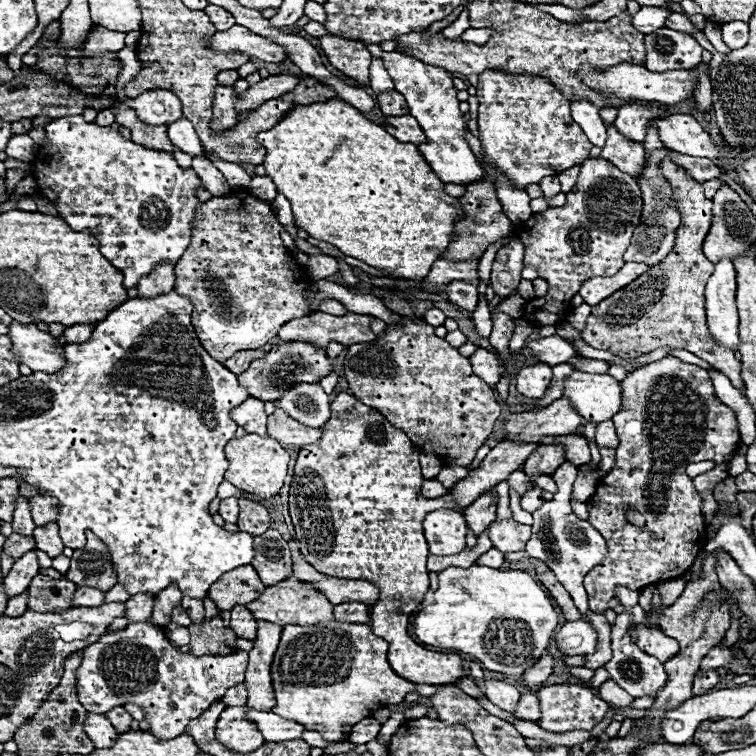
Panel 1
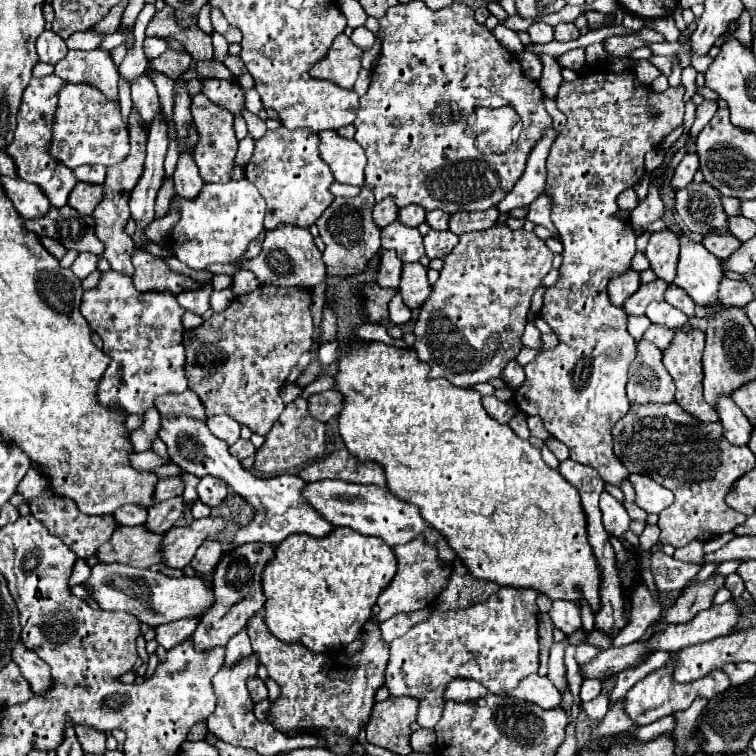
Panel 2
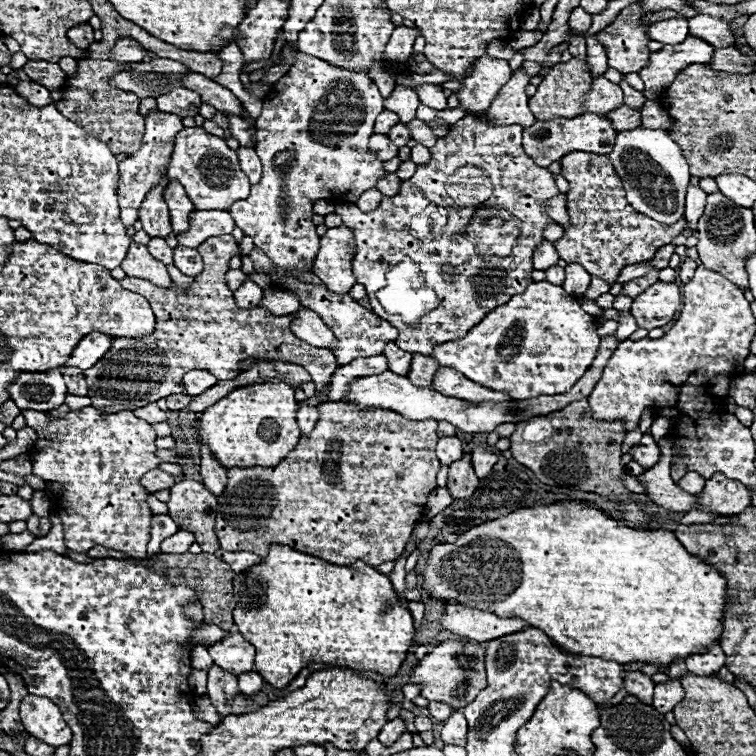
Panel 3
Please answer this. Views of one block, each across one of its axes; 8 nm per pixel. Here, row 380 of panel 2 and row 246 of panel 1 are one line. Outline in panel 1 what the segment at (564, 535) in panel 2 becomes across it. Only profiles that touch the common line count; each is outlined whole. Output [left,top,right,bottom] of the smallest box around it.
[256,100,462,286]

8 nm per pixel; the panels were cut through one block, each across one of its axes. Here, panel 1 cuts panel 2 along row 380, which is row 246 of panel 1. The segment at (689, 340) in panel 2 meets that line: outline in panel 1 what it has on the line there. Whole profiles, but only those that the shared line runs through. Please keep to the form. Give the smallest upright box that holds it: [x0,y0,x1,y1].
[582,158,742,388]

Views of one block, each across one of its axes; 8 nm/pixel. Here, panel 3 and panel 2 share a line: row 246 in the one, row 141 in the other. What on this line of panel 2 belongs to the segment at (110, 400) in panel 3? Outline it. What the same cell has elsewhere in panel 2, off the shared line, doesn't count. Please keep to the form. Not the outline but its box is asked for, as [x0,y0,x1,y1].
[192,94,238,182]

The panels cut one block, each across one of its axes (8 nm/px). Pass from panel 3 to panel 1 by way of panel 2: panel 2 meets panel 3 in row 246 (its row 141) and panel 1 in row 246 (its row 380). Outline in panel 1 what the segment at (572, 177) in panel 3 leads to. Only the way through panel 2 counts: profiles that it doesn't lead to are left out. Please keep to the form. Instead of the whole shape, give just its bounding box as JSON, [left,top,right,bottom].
[514,158,642,326]

